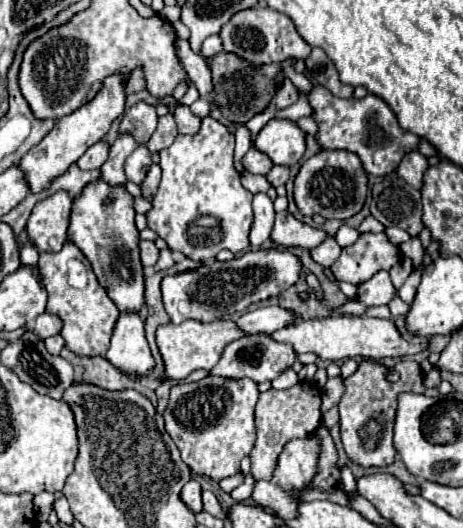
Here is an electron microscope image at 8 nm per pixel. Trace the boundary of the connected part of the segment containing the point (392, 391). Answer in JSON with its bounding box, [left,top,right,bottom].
[340,360,430,468]

